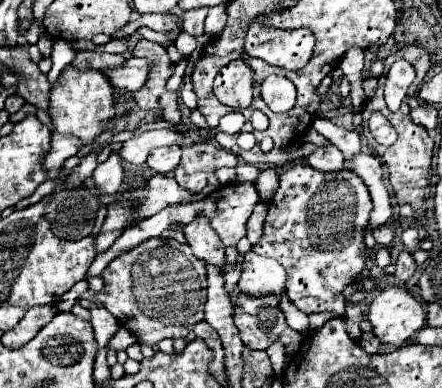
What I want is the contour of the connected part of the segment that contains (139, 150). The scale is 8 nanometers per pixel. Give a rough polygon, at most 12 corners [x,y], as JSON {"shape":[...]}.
{"shape":[[176,129],[144,131],[120,149],[132,165],[146,163],[156,147],[180,145],[184,133]]}

